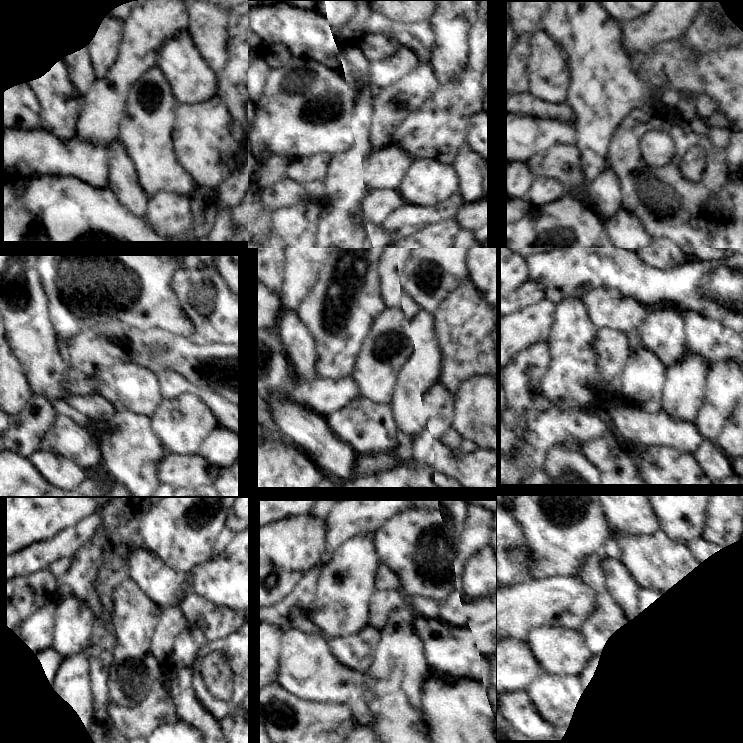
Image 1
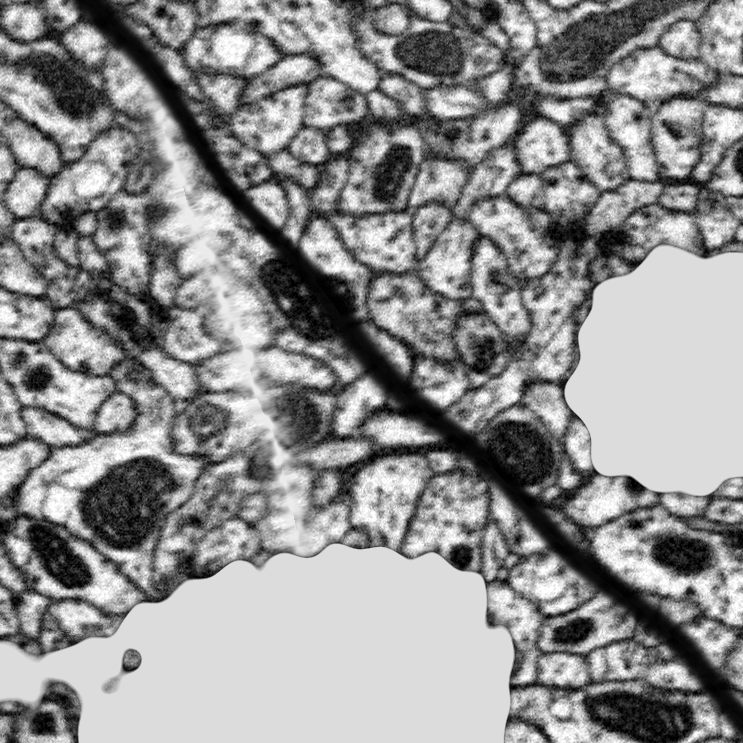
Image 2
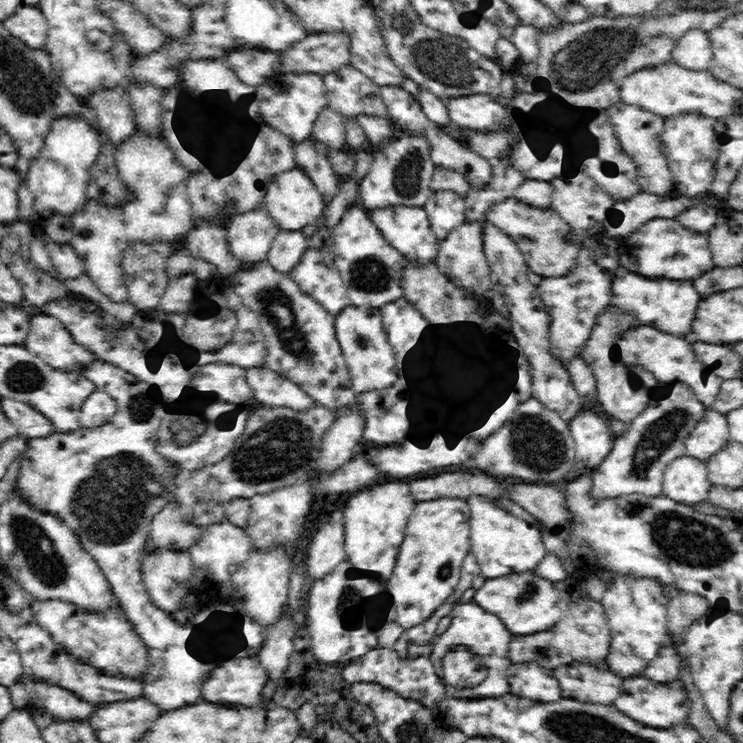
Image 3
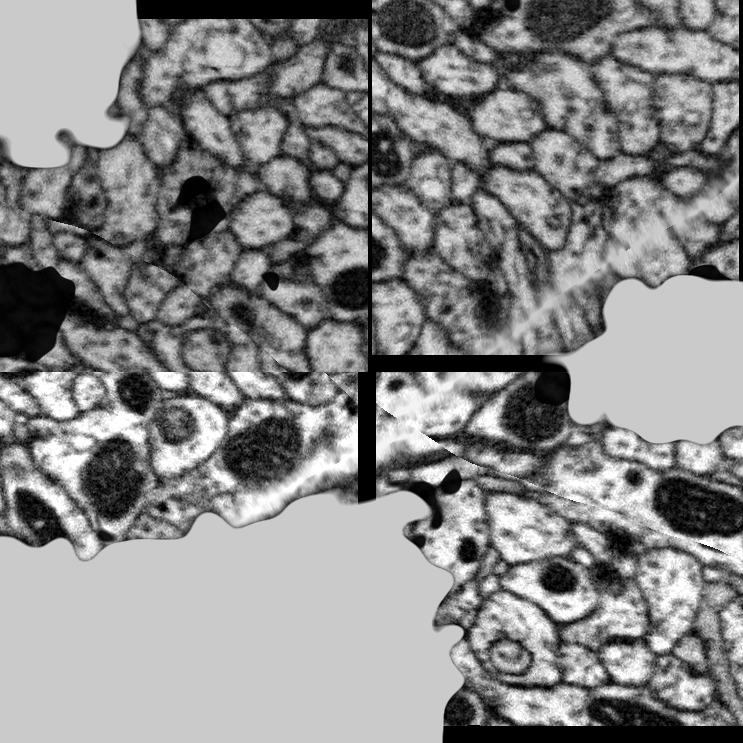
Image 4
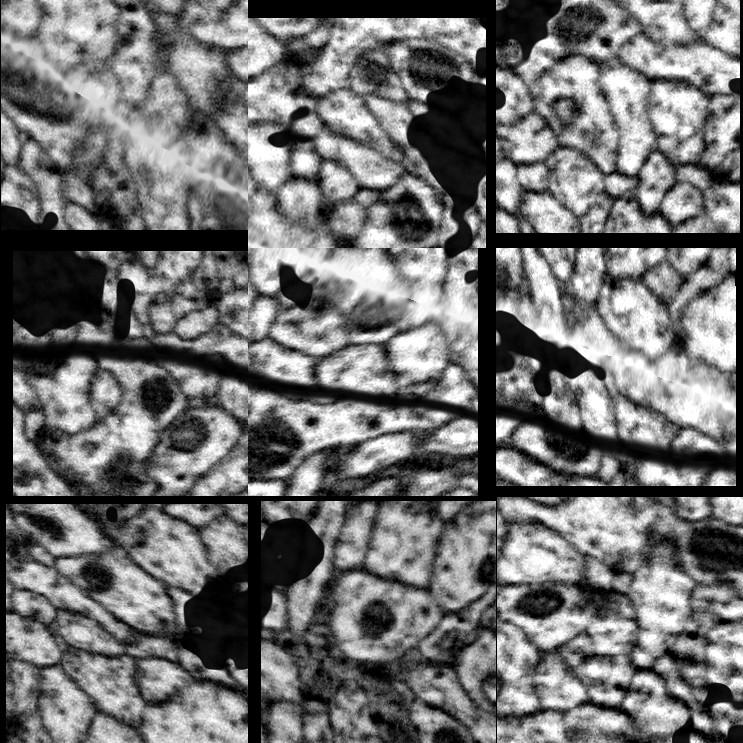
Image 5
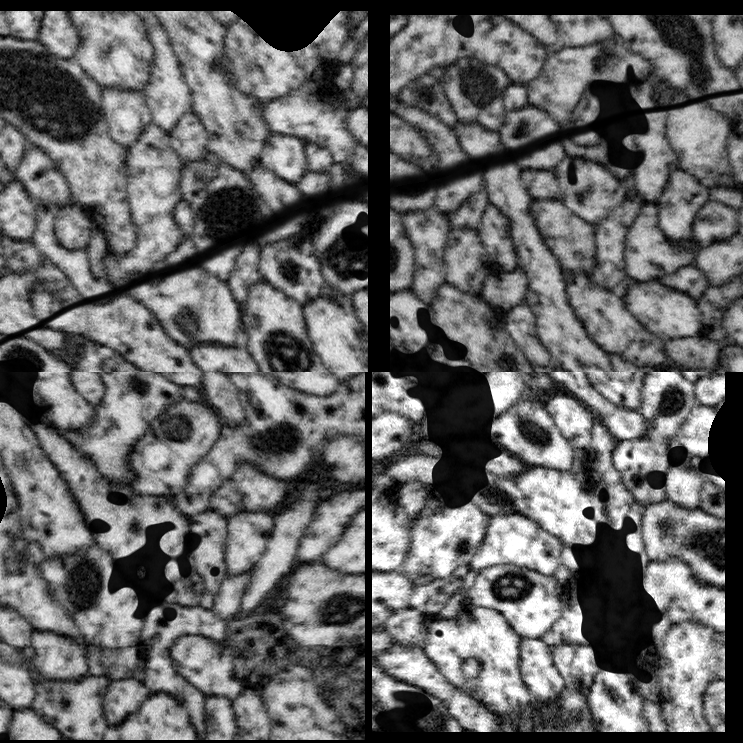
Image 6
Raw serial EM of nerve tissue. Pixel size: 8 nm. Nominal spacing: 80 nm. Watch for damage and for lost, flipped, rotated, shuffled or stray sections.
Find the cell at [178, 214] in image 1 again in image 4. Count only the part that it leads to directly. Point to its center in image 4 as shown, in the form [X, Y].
[89, 390]

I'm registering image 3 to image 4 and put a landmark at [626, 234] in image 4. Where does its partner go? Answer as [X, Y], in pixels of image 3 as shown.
[647, 267]

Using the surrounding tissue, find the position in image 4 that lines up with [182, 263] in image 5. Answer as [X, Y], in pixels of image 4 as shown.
[129, 229]

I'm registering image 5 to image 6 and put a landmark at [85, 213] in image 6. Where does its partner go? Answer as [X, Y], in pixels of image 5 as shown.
[91, 199]

